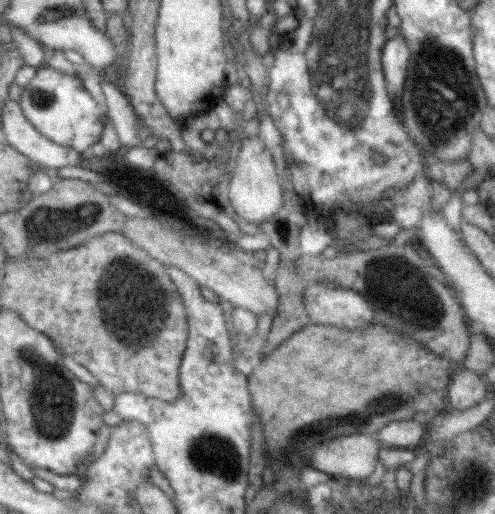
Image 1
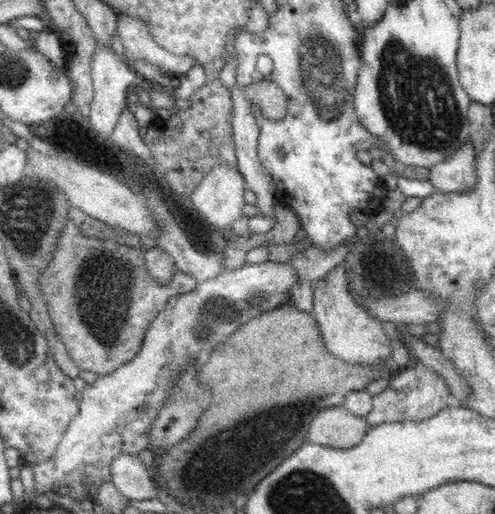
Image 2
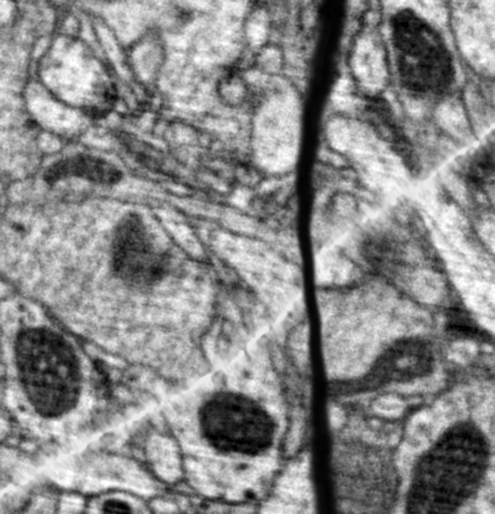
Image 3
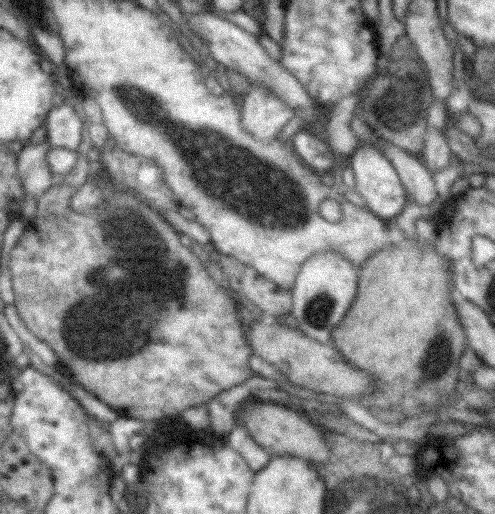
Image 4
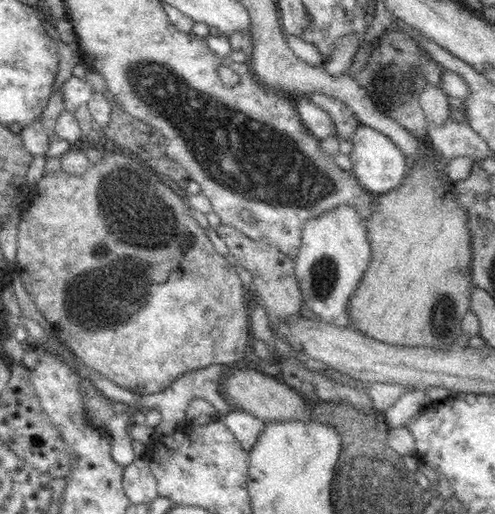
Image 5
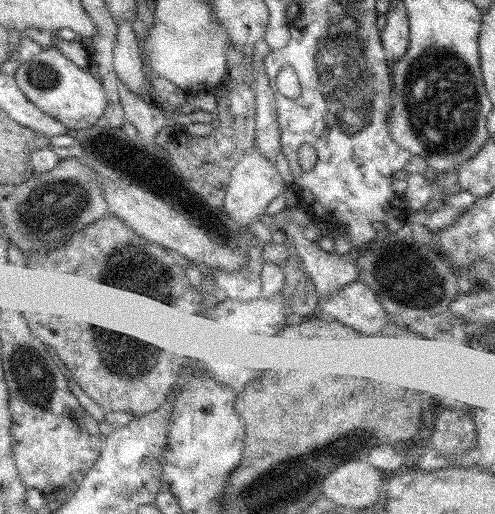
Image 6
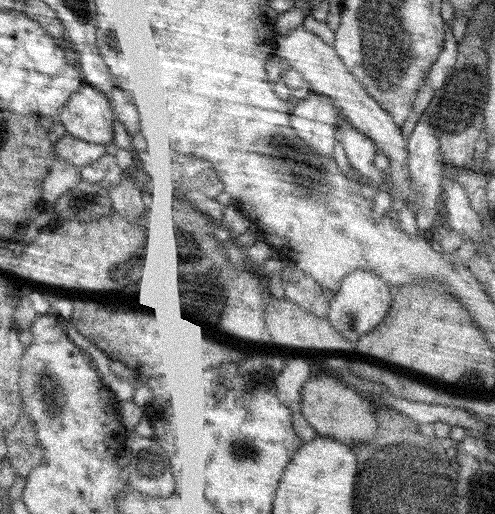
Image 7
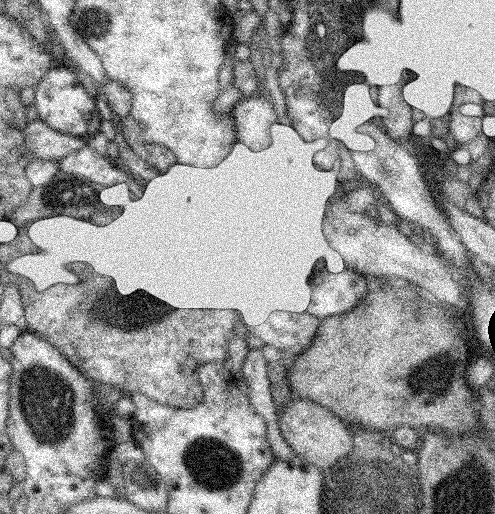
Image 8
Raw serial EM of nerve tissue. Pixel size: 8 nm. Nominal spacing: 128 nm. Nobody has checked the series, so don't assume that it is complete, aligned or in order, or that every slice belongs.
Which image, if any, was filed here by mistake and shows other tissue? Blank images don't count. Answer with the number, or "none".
none

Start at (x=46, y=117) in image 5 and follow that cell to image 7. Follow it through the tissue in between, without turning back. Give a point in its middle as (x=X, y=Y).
(x=62, y=177)

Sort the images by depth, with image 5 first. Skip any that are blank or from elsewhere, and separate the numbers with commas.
5, 4, 7, 8, 3, 1, 6, 2

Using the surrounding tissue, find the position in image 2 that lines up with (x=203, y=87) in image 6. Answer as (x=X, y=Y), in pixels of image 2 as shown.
(x=178, y=75)

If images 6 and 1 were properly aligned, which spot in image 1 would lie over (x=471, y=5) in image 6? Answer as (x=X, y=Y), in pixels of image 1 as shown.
(x=469, y=18)

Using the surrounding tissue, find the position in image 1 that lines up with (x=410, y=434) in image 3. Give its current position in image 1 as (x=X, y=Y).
(x=426, y=462)

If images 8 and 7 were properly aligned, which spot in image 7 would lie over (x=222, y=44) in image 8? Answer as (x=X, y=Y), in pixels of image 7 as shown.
(x=269, y=55)

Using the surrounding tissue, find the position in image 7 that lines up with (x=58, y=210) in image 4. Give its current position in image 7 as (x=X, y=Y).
(x=88, y=199)

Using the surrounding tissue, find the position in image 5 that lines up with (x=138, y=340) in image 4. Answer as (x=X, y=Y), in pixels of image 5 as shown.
(x=140, y=311)

